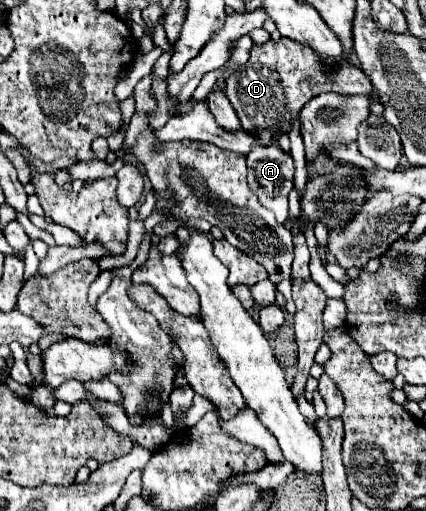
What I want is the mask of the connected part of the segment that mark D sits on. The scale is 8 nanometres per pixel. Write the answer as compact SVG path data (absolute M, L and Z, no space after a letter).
M283 37L279 43L267 41L263 45L253 45L249 51L249 61L229 75L225 95L237 111L241 127L249 135L255 135L259 143L269 145L279 143L279 137L289 131L293 119L299 117L299 111L309 99L327 91L367 95L373 91L373 85L359 67L349 67L345 63L327 67L309 47Z

